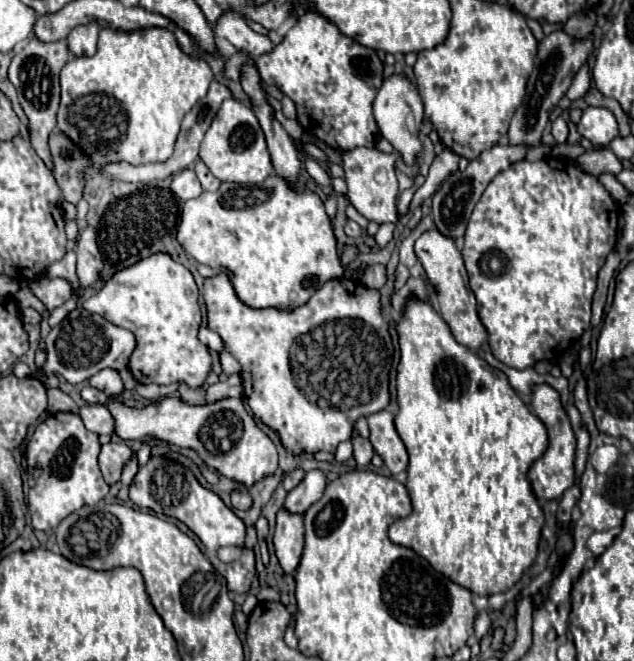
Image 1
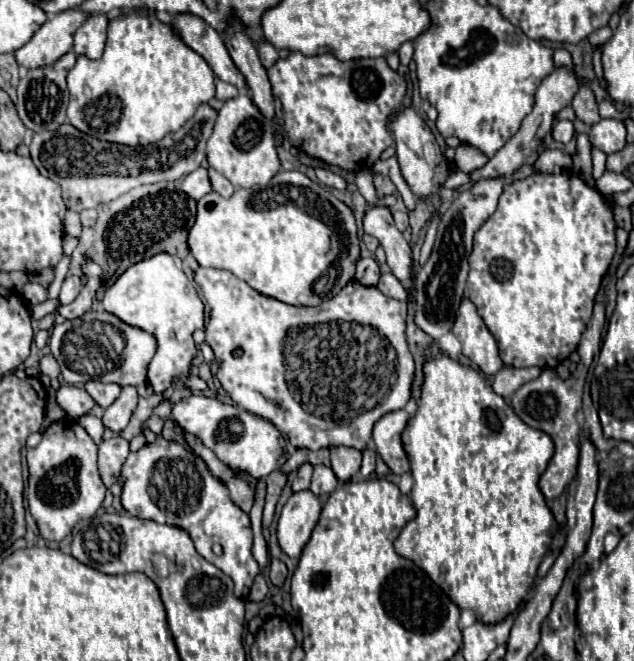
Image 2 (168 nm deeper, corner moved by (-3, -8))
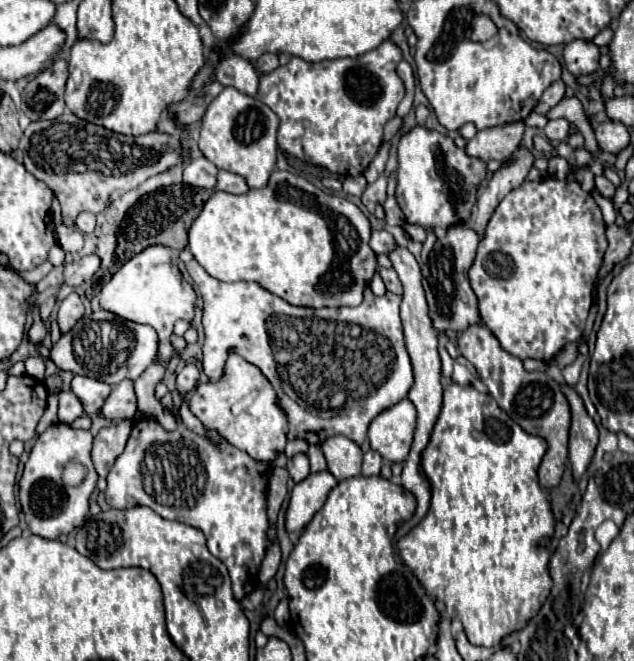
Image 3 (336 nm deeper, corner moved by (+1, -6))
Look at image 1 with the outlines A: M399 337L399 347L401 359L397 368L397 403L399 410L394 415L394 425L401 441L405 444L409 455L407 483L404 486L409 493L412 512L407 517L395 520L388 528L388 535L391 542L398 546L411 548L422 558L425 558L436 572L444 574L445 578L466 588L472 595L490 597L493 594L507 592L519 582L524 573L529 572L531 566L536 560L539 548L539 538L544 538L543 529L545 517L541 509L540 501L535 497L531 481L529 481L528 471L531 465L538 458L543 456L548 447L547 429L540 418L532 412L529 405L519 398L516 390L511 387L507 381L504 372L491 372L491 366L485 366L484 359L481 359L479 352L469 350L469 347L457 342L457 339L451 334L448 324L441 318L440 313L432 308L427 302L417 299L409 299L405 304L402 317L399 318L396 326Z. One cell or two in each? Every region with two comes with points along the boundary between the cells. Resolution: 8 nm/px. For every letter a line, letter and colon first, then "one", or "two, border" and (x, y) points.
A: one

